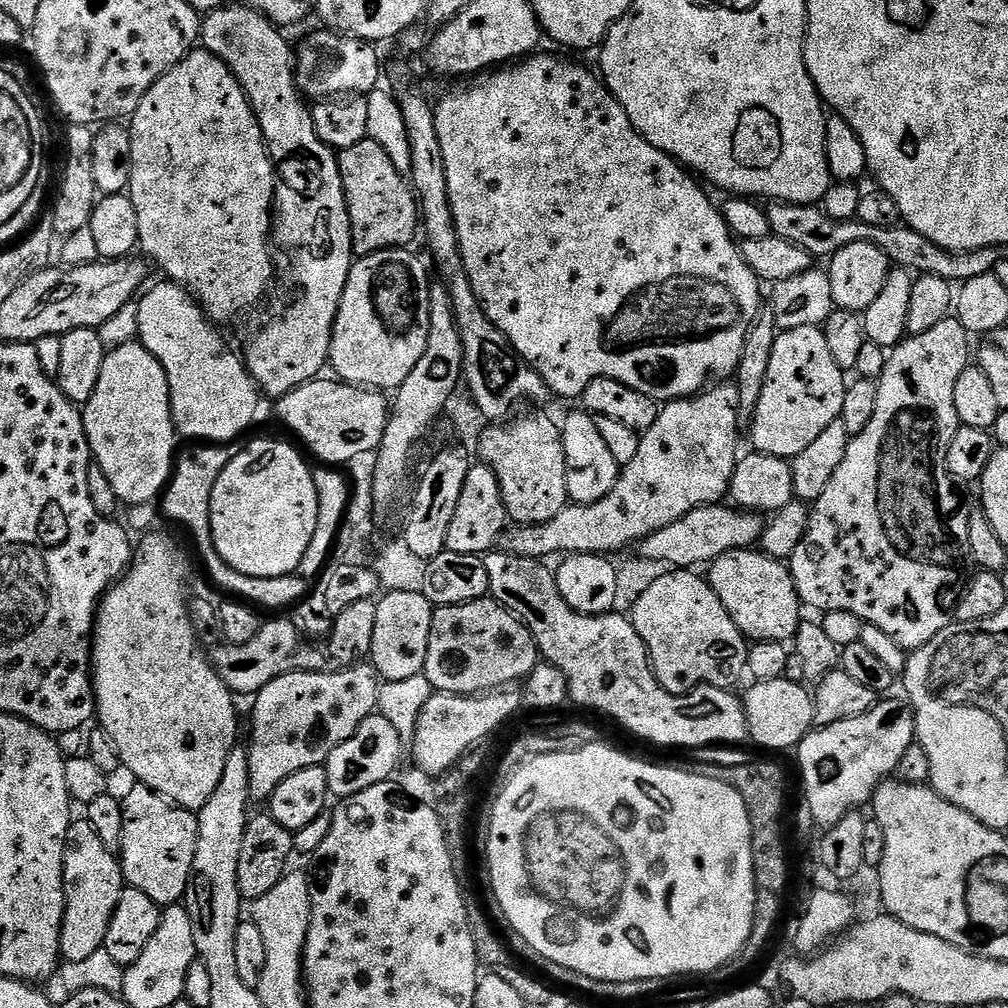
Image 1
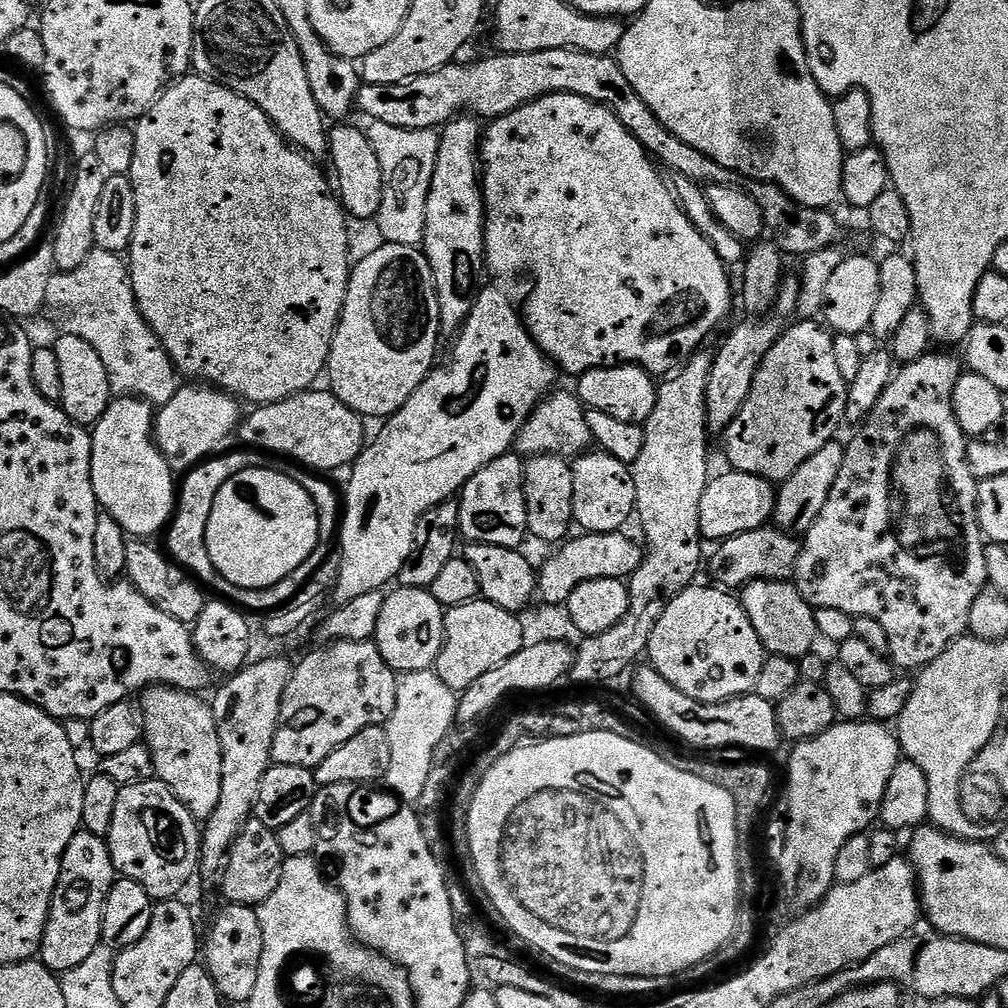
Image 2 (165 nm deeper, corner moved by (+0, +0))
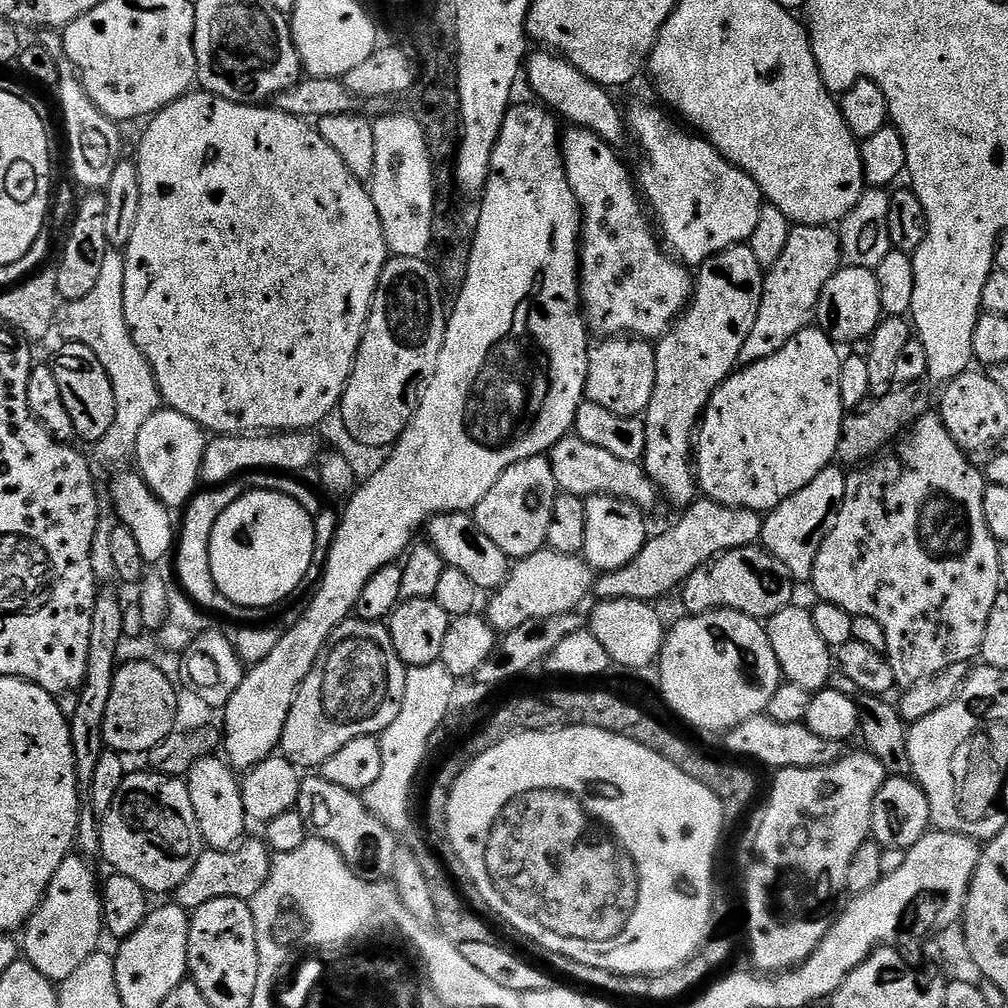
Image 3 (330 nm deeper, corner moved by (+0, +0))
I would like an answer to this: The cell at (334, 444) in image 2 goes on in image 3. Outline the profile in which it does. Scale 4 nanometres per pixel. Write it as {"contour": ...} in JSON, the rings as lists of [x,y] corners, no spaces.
{"contour":[[[308,430],[299,432],[269,432],[267,434],[241,434],[226,436],[216,434],[204,445],[204,457],[200,467],[200,479],[205,485],[219,486],[235,481],[243,472],[255,468],[281,468],[284,474],[300,474],[316,460],[316,440]]]}

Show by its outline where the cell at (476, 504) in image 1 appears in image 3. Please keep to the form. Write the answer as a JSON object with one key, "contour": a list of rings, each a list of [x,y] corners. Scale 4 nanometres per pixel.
{"contour":[[[547,455],[526,458],[510,466],[490,486],[490,494],[478,502],[474,509],[476,525],[513,561],[539,552],[548,542],[548,527],[554,514],[554,502],[558,495],[552,461]]]}

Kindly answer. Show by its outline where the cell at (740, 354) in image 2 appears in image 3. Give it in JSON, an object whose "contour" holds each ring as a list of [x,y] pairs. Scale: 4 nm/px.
{"contour":[[[801,224],[793,227],[790,238],[786,242],[786,250],[782,250],[782,258],[778,258],[778,262],[774,262],[774,266],[767,269],[762,302],[758,306],[758,318],[754,318],[754,330],[750,330],[750,335],[742,346],[739,363],[741,365],[753,364],[762,358],[770,358],[770,354],[778,354],[778,350],[782,350],[782,346],[786,346],[786,342],[790,342],[794,334],[809,327],[816,314],[822,286],[826,286],[826,282],[830,282],[830,278],[839,272],[841,267],[840,238],[831,227],[819,224]]]}

